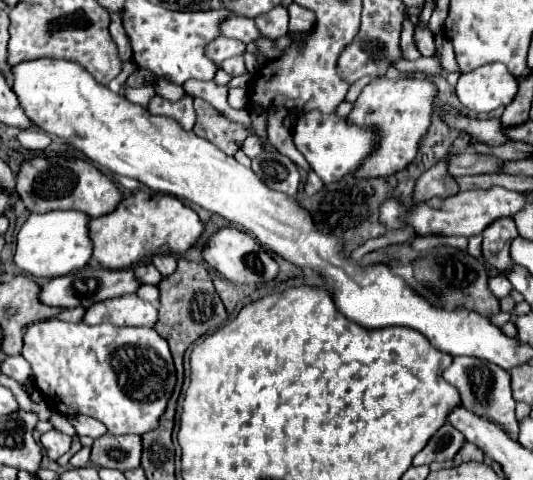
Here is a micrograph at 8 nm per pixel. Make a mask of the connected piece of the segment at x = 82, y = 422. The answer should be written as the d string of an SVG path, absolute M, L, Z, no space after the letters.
M86 415L70 417L70 423L74 425L74 429L76 429L76 433L78 433L80 437L88 435L88 437L92 437L92 439L98 439L98 437L102 437L102 435L106 433L106 427L104 427L100 421L96 421L96 419L92 419L92 417L86 417Z

